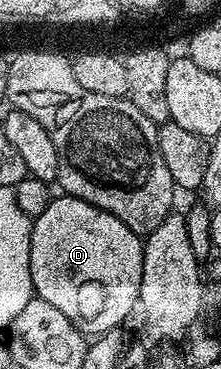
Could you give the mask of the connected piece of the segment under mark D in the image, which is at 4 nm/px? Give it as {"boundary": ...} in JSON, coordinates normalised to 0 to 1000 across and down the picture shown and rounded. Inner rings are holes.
{"boundary":[[[308,526],[244,528],[145,612],[140,764],[163,810],[231,818],[407,913],[543,892],[638,797],[643,642],[498,575]]]}

